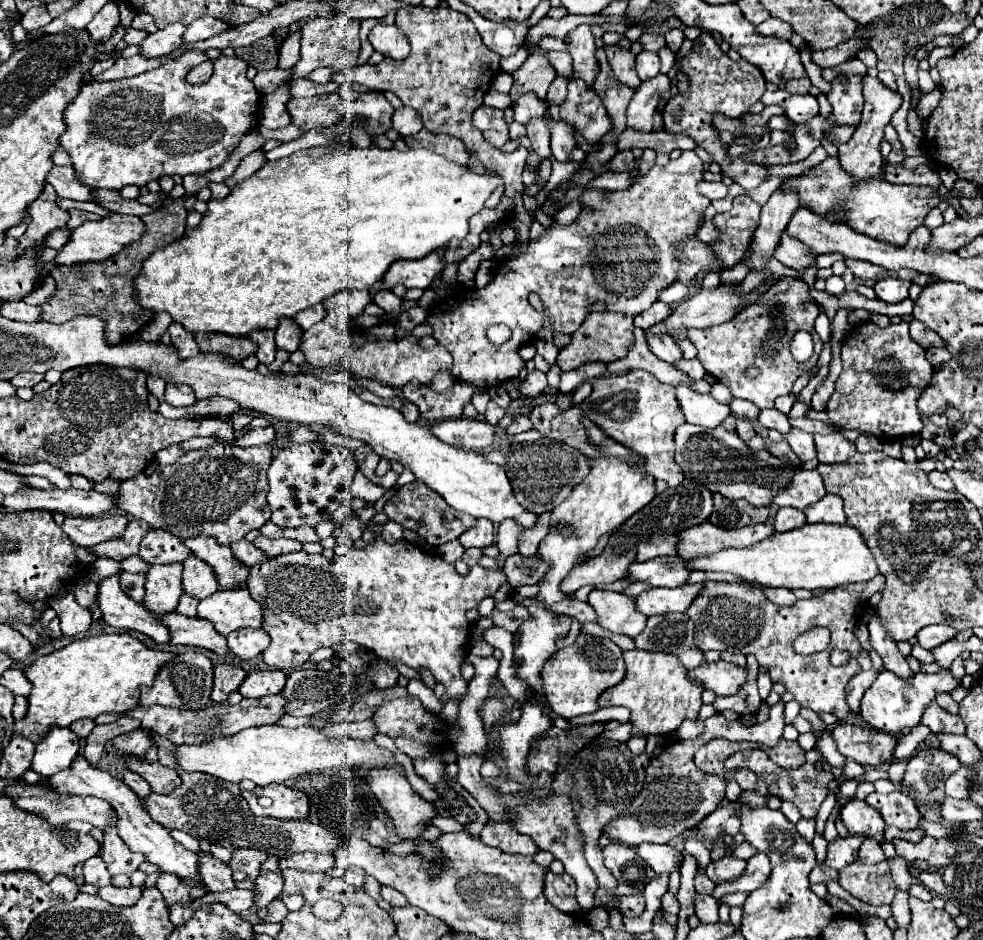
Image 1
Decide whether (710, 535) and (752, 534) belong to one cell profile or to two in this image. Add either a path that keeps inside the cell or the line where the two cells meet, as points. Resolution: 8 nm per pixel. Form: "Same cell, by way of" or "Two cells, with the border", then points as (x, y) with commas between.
Same cell, by way of (731, 537)

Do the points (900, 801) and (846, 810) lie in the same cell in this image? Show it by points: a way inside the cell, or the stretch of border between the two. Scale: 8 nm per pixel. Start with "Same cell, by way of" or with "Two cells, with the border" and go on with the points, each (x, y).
Two cells, with the border (865, 800), (869, 805), (871, 805), (871, 807), (874, 807), (875, 809), (877, 809), (879, 813), (881, 813), (882, 818), (885, 820), (886, 826)

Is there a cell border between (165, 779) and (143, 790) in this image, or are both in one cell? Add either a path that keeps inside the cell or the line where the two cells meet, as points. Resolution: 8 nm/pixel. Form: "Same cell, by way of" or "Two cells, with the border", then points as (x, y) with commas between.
Two cells, with the border (126, 768), (141, 775), (151, 786), (152, 794)

